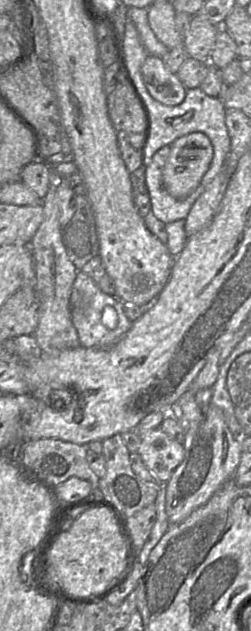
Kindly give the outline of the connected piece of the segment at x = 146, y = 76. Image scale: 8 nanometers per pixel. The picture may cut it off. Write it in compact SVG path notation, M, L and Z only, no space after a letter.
M149 54L141 73L148 92L156 101L167 106L177 106L184 101L187 89L176 73L168 70L161 57Z

